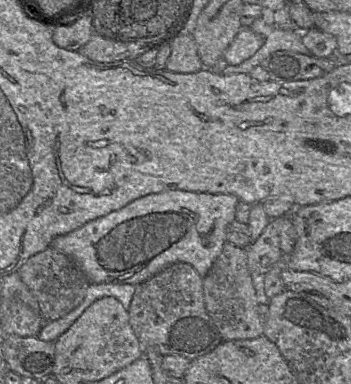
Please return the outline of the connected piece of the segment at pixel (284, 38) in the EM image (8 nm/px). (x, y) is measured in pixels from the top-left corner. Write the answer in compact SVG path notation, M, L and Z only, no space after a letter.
M259 17L249 26L254 32L264 38L264 43L260 49L250 58L239 65L228 65L222 74L230 75L237 73L249 73L253 68L259 66L261 62L276 51L293 51L310 55L309 50L302 42L303 31L294 27L292 29L280 29L273 25L268 25Z

